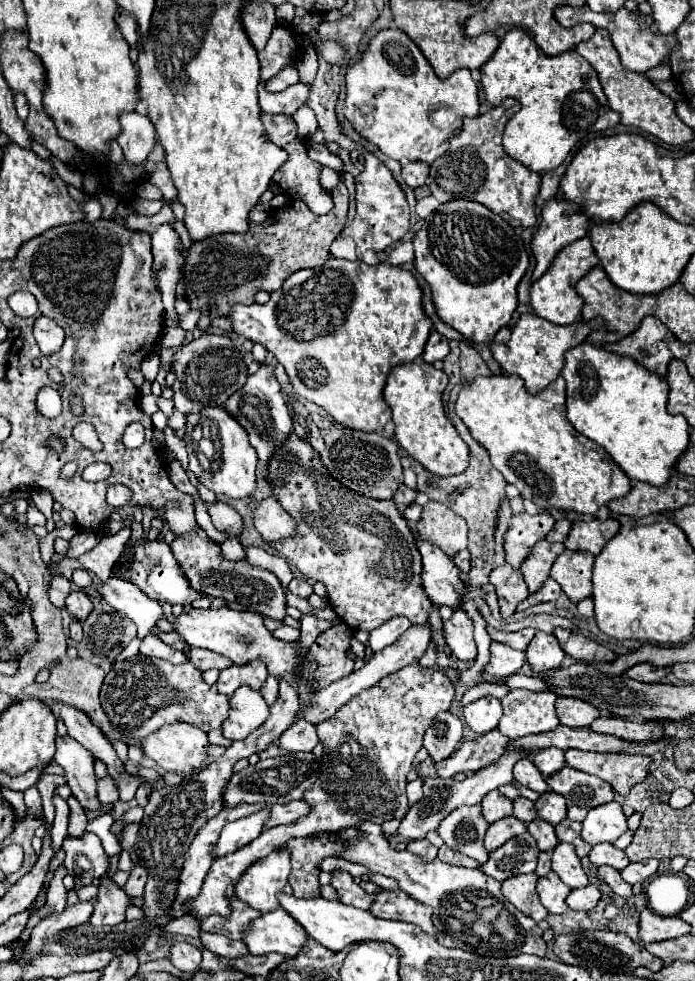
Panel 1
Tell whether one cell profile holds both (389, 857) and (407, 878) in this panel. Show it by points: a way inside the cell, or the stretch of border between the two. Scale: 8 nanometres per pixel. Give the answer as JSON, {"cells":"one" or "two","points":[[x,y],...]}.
{"cells":"one","points":[[393,869]]}

